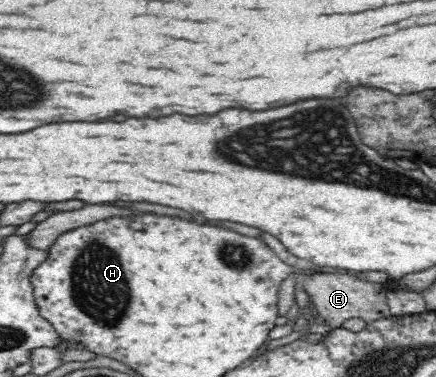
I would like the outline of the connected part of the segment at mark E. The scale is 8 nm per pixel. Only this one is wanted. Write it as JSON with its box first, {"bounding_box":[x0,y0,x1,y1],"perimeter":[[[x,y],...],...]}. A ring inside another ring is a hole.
{"bounding_box":[298,272,391,328],"perimeter":[[[314,272],[302,275],[298,285],[308,295],[309,301],[319,317],[331,328],[341,328],[343,323],[355,317],[363,319],[366,323],[391,317],[386,302],[387,288],[381,283],[365,282],[349,273]]]}

